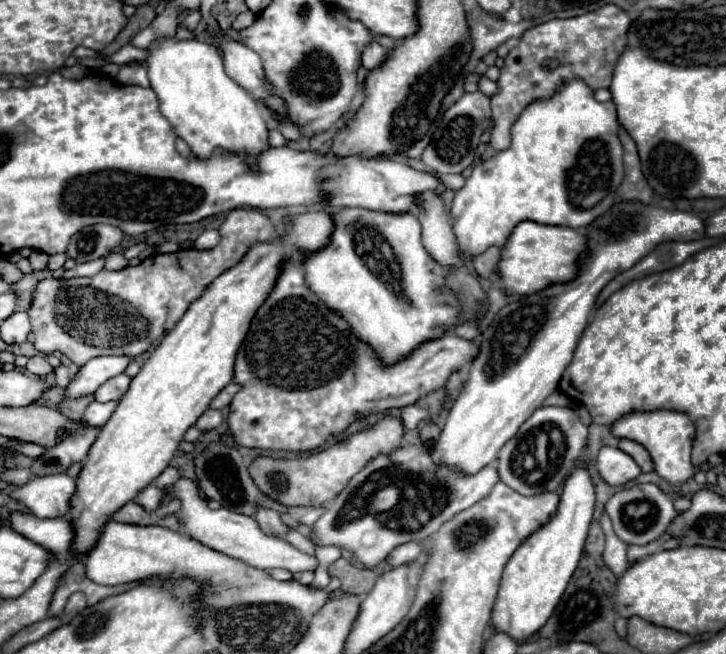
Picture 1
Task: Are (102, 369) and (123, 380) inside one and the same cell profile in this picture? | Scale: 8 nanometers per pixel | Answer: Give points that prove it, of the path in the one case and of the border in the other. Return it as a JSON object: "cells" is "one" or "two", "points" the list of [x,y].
{"cells":"two","points":[[94,395],[94,392],[104,382],[118,374],[124,373]]}

